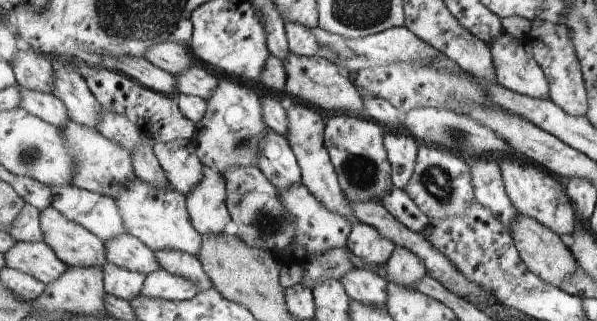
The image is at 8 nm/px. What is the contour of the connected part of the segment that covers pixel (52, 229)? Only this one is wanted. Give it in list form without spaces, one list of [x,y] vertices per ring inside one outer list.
[[[53,206],[39,211],[43,240],[71,267],[103,267],[108,262],[106,243],[82,224],[69,220]]]

